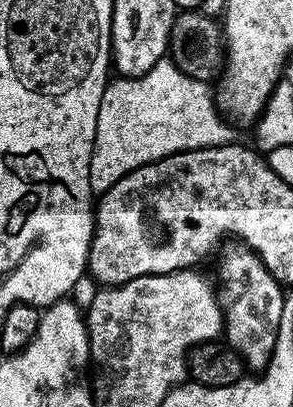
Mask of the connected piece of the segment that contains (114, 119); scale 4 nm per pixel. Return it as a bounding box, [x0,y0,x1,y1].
[89,58,236,194]

